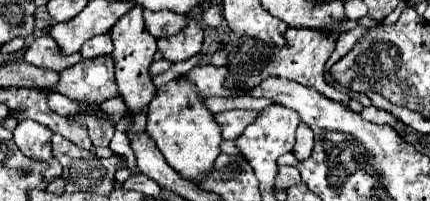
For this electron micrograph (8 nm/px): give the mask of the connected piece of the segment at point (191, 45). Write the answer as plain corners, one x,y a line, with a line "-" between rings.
188,18
188,26
180,34
158,38
158,50
166,60
182,62
196,56
202,50
202,42
204,42
202,28
198,26
196,20

